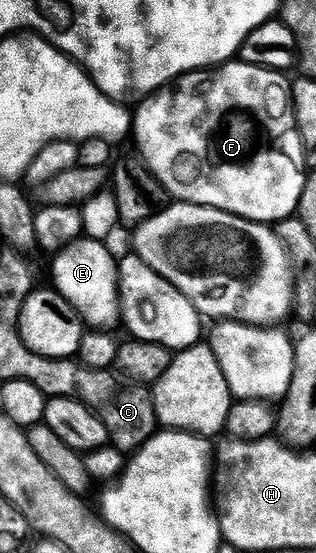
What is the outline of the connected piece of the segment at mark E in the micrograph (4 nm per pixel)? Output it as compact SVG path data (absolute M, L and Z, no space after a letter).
M82 238L68 244L56 253L53 264L53 280L56 291L68 300L77 315L90 329L112 330L123 320L121 290L119 287L119 264L109 253L108 243Z

